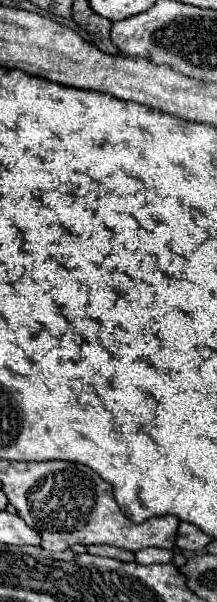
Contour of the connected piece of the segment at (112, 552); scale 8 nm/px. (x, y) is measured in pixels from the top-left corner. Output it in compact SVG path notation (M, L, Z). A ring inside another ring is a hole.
M89 546L87 552L91 555L111 556L115 560L123 562L135 561L135 554L127 550L112 546Z

